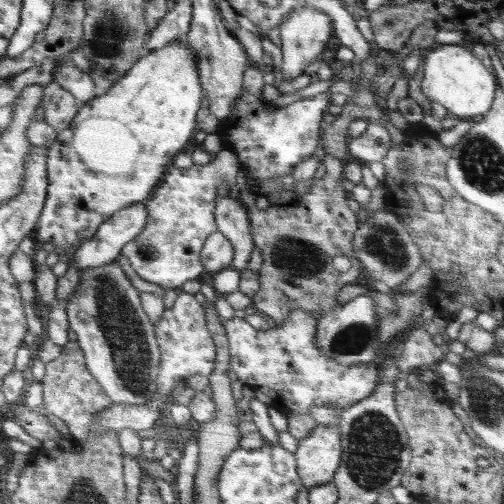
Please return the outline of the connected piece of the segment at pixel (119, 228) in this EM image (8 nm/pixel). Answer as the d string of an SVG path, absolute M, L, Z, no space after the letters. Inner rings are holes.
M144 202L127 206L114 213L99 226L98 233L84 242L75 252L73 263L79 272L86 267L97 267L115 261L124 245L138 236L145 227L147 210Z

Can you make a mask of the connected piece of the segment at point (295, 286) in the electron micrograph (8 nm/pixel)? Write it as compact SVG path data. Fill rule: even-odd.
M328 155L323 161L326 174L308 186L307 191L301 194L298 206L283 203L270 205L264 211L251 209L249 213L253 244L263 256L263 263L259 270L260 290L253 296L253 306L259 314L269 319L273 326L282 326L290 316L291 310L296 308L306 310L307 314L329 313L337 308L335 296L340 292L340 288L346 284L356 283L360 278L361 266L357 258L352 260L352 268L346 274L332 268L332 258L340 254L348 256L352 250L355 250L352 242L355 230L358 228L358 218L346 204L346 190L344 190L345 186L342 186L345 164L342 164L342 160Z

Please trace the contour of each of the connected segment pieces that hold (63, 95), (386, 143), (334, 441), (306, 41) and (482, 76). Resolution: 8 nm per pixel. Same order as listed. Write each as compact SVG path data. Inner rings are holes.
M55 80L44 86L44 98L42 98L44 120L57 132L63 131L70 126L82 104Z
M370 122L367 126L367 132L349 140L350 154L346 160L362 161L364 164L369 164L376 161L381 161L393 146L390 141L390 134L385 126L377 122Z
M339 416L339 419L338 419L338 425L324 426L324 425L317 424L315 426L315 430L312 430L312 432L310 432L310 434L308 434L308 436L306 436L306 438L304 438L304 440L299 441L298 450L296 450L296 452L294 452L294 456L295 456L296 463L298 464L298 472L299 472L300 479L303 480L304 488L306 488L306 489L310 489L310 488L315 489L316 486L327 485L328 482L333 482L335 480L335 474L338 472L338 466L342 465L340 463L340 438L341 437L340 437L340 430L339 430L339 421L340 421L340 416Z
M302 7L291 14L283 25L279 26L280 41L282 43L282 65L281 72L283 78L290 80L303 73L304 68L316 60L316 56L328 47L332 41L333 28L330 24L330 18L324 14L324 11L316 8Z
M445 44L434 46L424 55L424 78L422 92L431 102L447 108L450 116L461 119L479 118L494 105L498 92L496 76L473 55L466 45Z

